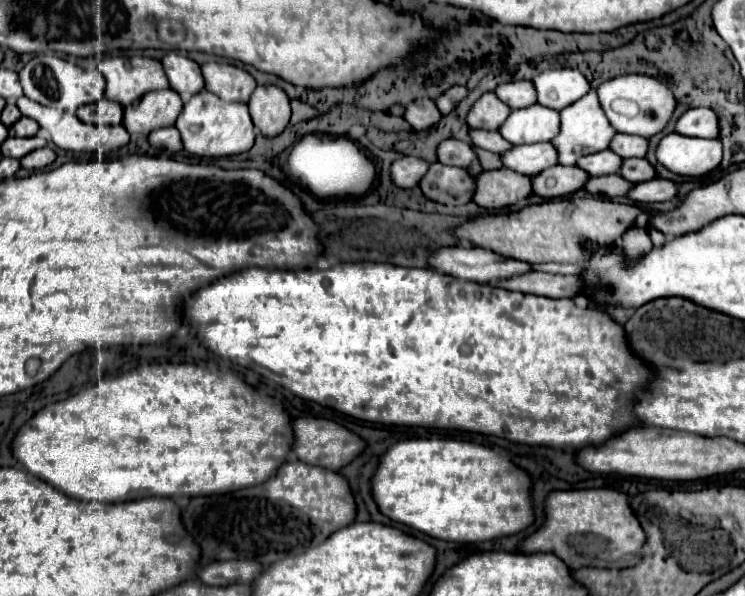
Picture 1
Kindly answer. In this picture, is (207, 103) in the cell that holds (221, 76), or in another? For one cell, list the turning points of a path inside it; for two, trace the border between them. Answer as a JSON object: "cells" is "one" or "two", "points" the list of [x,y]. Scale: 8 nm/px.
{"cells":"two","points":[[205,88],[208,91],[211,91],[214,95],[220,97],[220,99],[224,99],[224,101],[233,101],[247,104]]}

